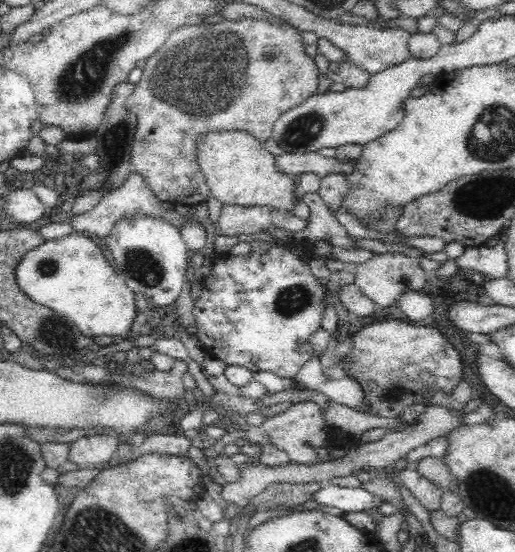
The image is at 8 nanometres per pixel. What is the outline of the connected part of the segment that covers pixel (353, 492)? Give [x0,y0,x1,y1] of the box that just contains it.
[313,483,390,513]

